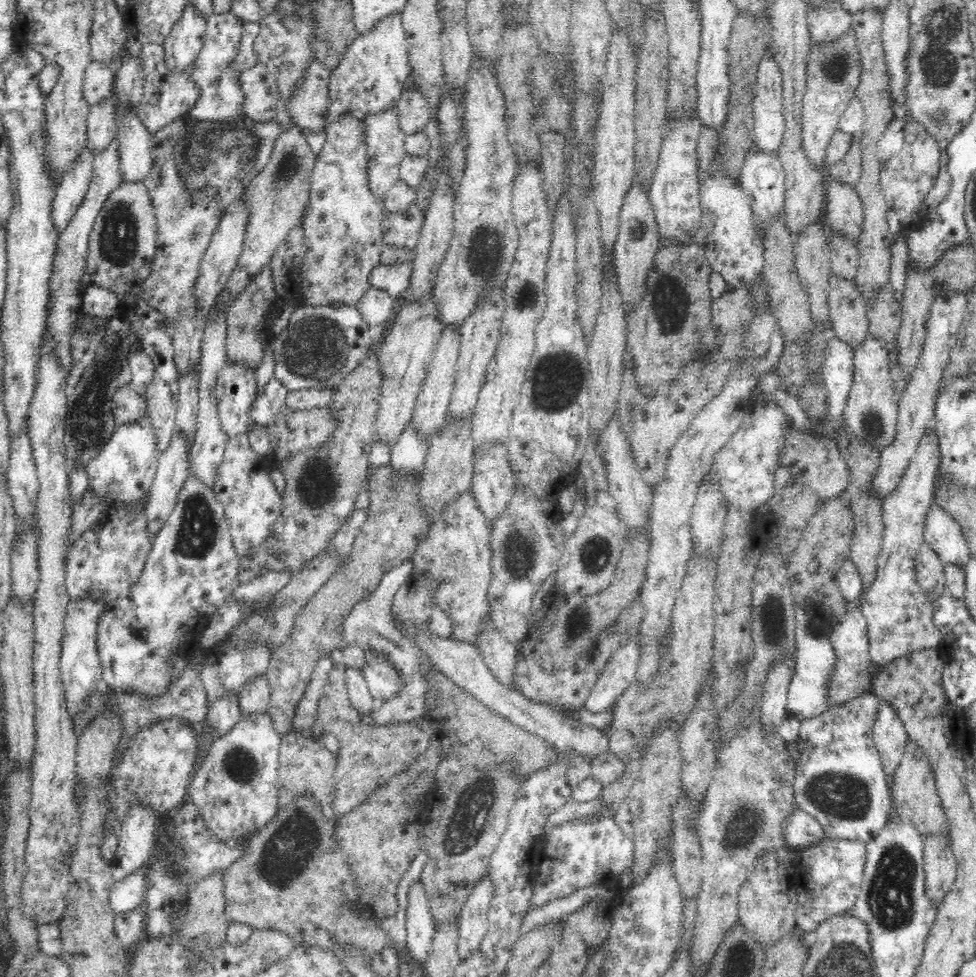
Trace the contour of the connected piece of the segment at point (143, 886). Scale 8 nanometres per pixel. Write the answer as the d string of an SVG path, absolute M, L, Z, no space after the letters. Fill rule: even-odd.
M146 864L131 872L128 876L117 880L111 886L110 904L115 913L125 913L144 906L147 892Z

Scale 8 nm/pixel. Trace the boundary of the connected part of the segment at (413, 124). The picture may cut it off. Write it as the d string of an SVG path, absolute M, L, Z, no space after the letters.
M417 88L404 90L398 101L399 124L407 135L423 133L431 120L431 108Z

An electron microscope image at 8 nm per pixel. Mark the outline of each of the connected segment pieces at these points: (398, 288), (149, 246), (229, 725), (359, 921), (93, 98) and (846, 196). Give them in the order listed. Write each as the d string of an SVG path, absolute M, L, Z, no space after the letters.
M411 257L399 265L380 263L372 270L370 284L385 290L393 299L398 299L408 291L412 272L413 261Z
M144 181L122 182L109 194L89 235L87 272L91 284L111 290L119 297L141 294L158 250L156 242L157 219Z
M240 694L228 695L218 700L205 718L205 725L211 726L216 731L216 736L228 734L243 716L240 713Z
M306 793L294 799L292 803L288 803L284 808L278 808L274 818L268 824L265 824L261 829L251 834L251 837L244 843L247 847L245 853L238 857L224 872L224 900L225 900L225 915L228 923L244 923L250 928L258 930L278 931L287 934L294 942L302 946L320 947L323 949L342 948L346 944L356 944L357 948L365 950L368 954L382 953L384 947L387 946L388 935L382 927L376 925L374 921L375 914L361 902L359 891L356 884L356 878L349 871L344 863L344 855L339 852L337 841L335 840L334 828L335 819L328 819L322 812L322 807L318 805L318 801Z
M90 61L85 70L85 82L83 96L89 106L99 104L104 99L112 96L115 74L109 63L102 61Z
M826 180L826 218L829 233L842 235L848 240L858 240L863 234L864 205L855 187L837 180Z

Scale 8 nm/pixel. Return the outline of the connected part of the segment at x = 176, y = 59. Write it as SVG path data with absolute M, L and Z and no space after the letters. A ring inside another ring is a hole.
M187 3L182 18L174 24L163 44L166 66L170 72L182 72L196 60L206 36L206 23L205 16Z

